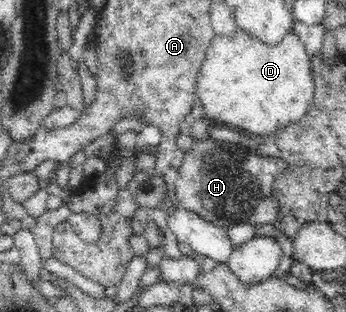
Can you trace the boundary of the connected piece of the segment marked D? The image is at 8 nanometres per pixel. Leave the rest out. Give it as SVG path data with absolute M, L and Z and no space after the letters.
M237 29L231 36L215 35L207 49L203 64L197 75L196 94L204 108L204 116L220 126L232 127L248 137L269 136L279 128L295 124L313 104L314 82L311 57L294 31L285 34L279 44L265 44Z

